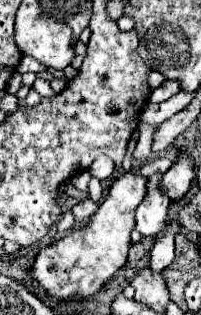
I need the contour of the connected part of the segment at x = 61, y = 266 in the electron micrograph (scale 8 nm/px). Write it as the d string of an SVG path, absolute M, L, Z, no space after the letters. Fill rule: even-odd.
M123 173L121 177L117 177L109 189L105 201L99 205L97 213L91 217L91 221L85 227L81 227L81 229L69 233L67 237L51 243L49 247L41 249L41 253L37 255L33 269L31 269L35 281L39 281L39 285L43 285L57 299L75 299L75 297L87 299L93 293L97 293L103 287L103 283L109 281L115 275L115 271L127 263L127 251L131 247L131 231L135 229L133 213L145 197L145 181L147 179L137 173Z

